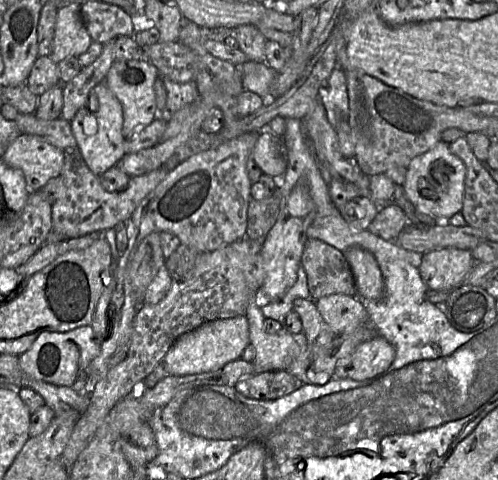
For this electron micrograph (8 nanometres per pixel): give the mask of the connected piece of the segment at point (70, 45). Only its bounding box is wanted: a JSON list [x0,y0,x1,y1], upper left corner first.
[49,5,93,64]

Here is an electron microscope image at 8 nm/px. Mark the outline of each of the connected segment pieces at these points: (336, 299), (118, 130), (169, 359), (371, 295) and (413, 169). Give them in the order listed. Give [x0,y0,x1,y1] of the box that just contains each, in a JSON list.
[[315,294,369,335],[70,82,125,177],[163,316,250,376],[345,246,384,301],[402,140,466,220]]

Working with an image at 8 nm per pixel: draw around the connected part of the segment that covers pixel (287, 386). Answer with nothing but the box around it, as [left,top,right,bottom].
[235,370,304,400]

